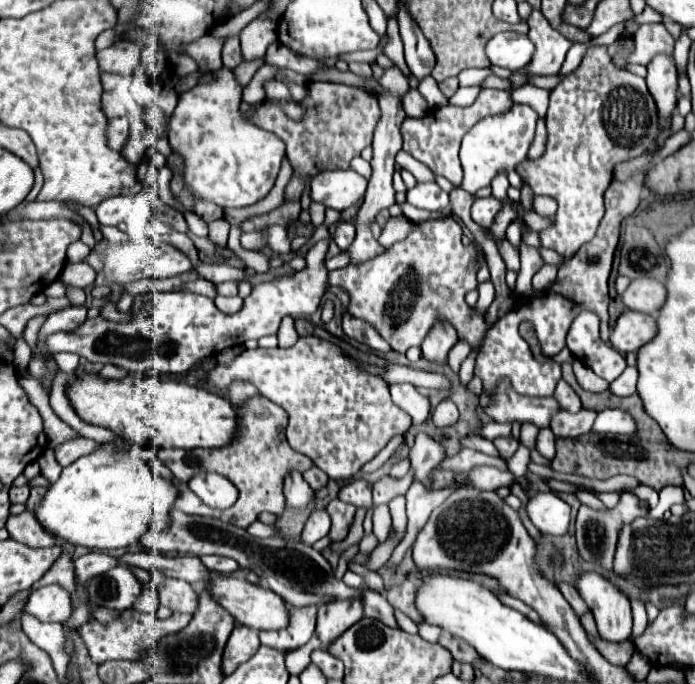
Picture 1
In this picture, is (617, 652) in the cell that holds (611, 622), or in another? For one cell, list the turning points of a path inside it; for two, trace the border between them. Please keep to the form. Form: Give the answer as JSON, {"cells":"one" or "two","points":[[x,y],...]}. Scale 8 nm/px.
{"cells":"two","points":[[600,636],[603,639],[607,639],[607,641],[612,641],[615,643],[620,643],[626,641],[627,639],[633,638]]}

